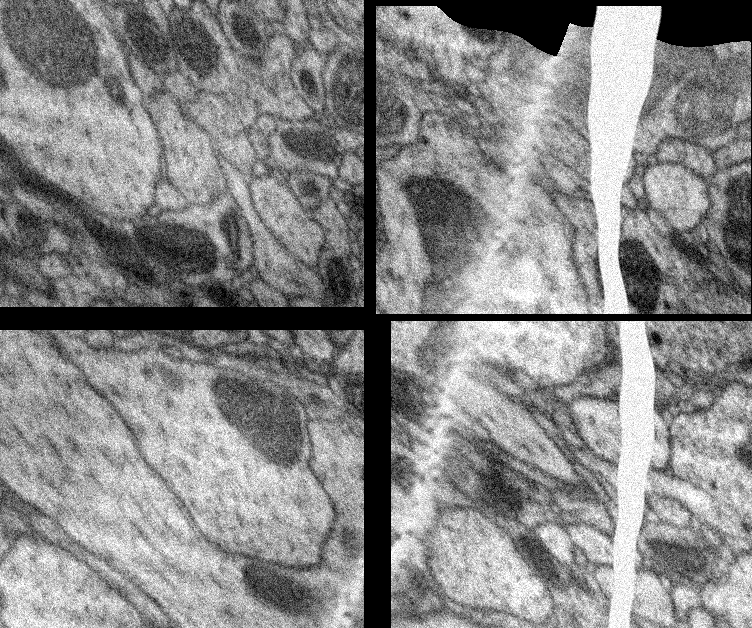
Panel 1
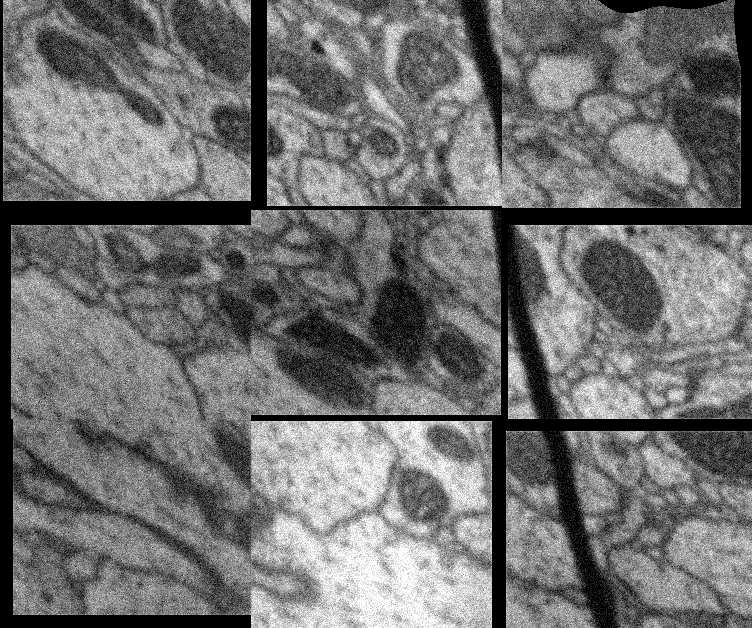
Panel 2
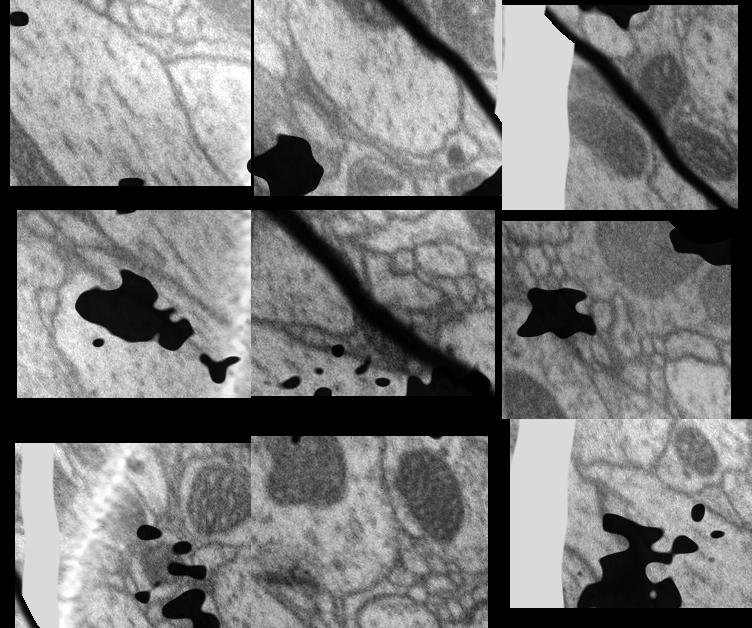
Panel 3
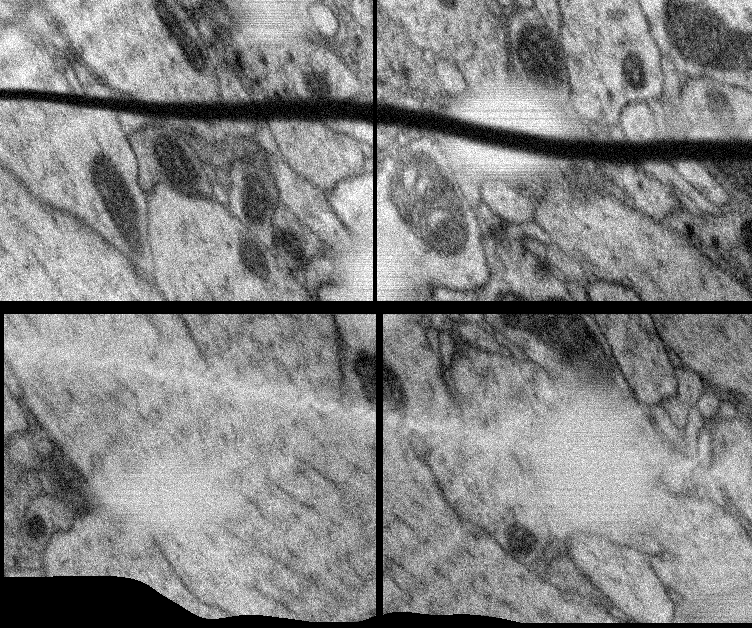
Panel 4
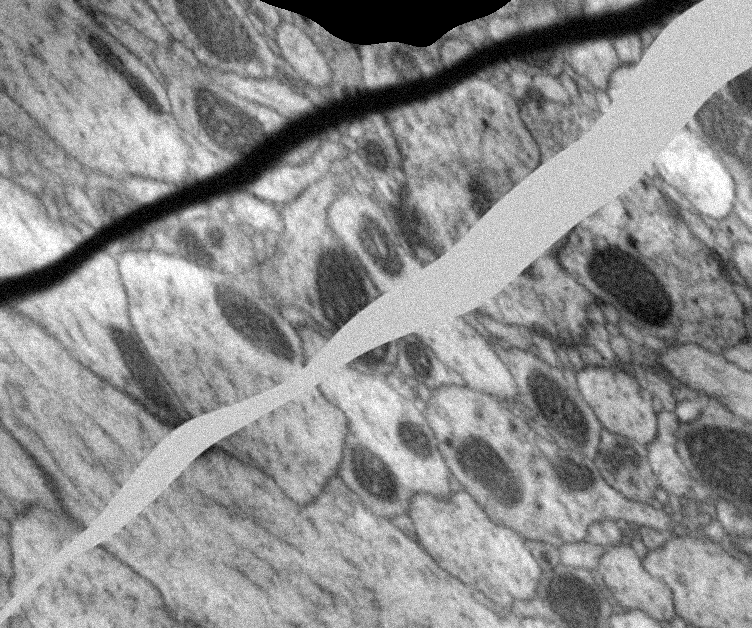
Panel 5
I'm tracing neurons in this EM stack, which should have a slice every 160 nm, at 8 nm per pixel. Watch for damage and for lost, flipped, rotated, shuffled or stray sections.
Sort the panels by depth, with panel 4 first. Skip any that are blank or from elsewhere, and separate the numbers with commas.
4, 5, 2, 3, 1

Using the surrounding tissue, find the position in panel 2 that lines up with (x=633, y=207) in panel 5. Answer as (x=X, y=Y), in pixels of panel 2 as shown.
(x=607, y=200)

